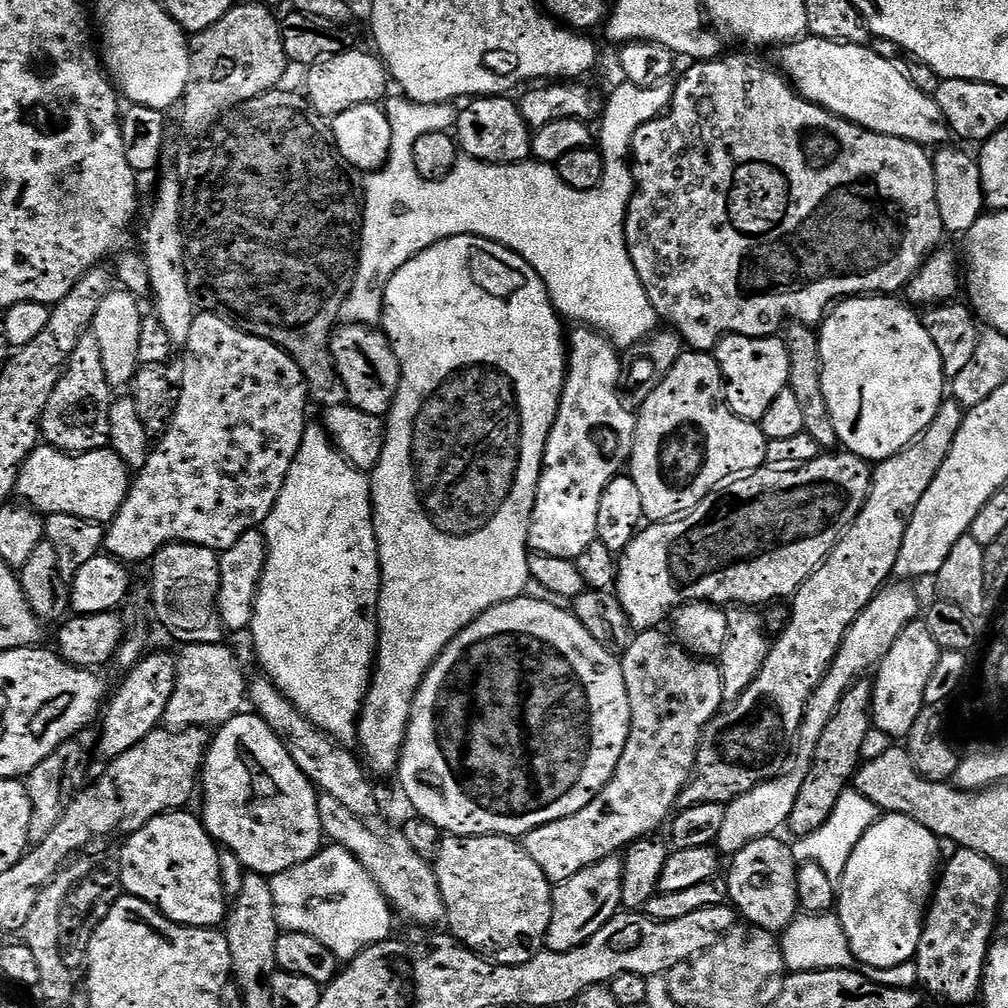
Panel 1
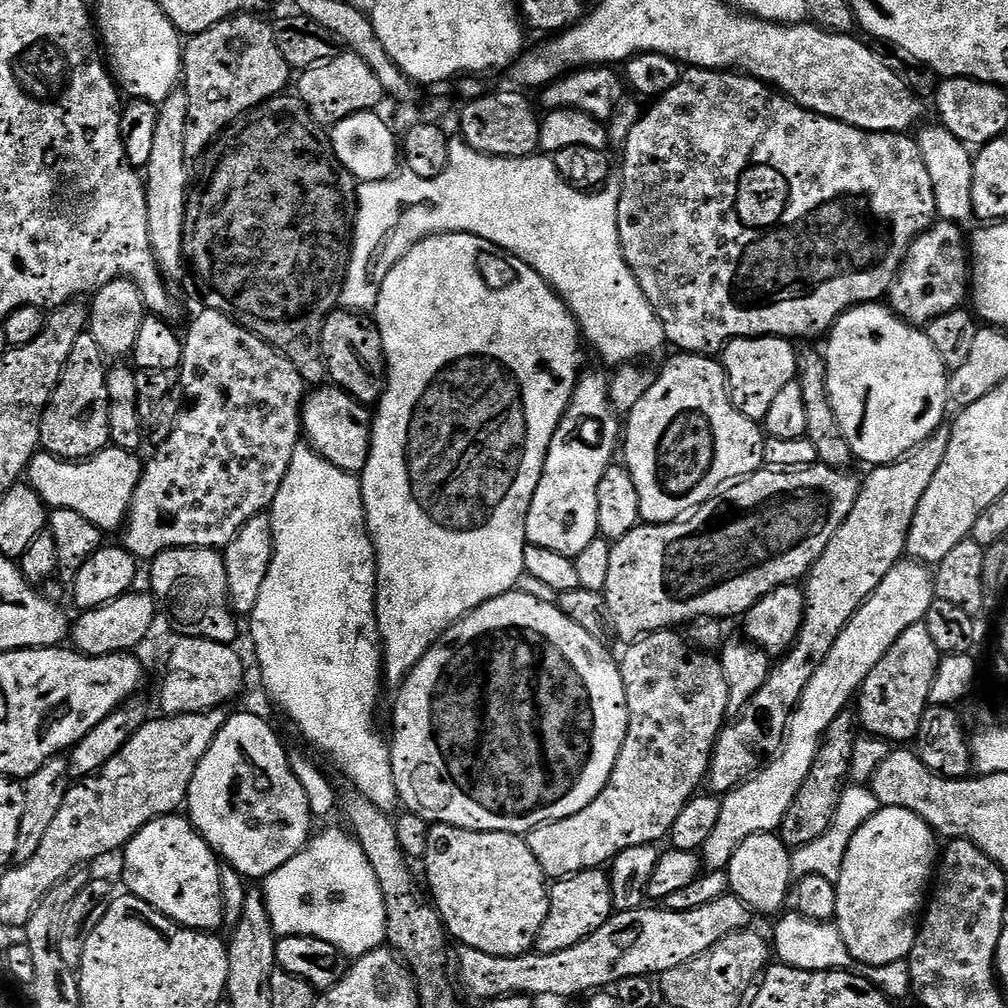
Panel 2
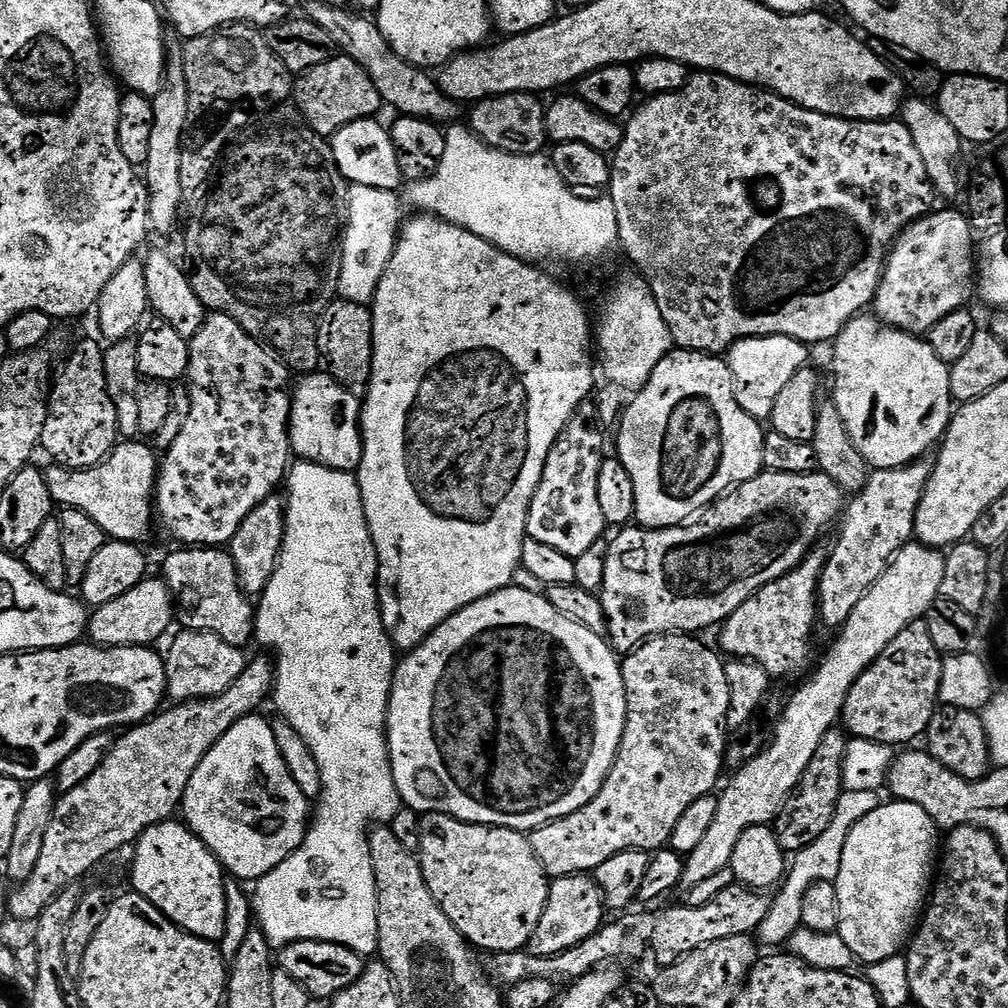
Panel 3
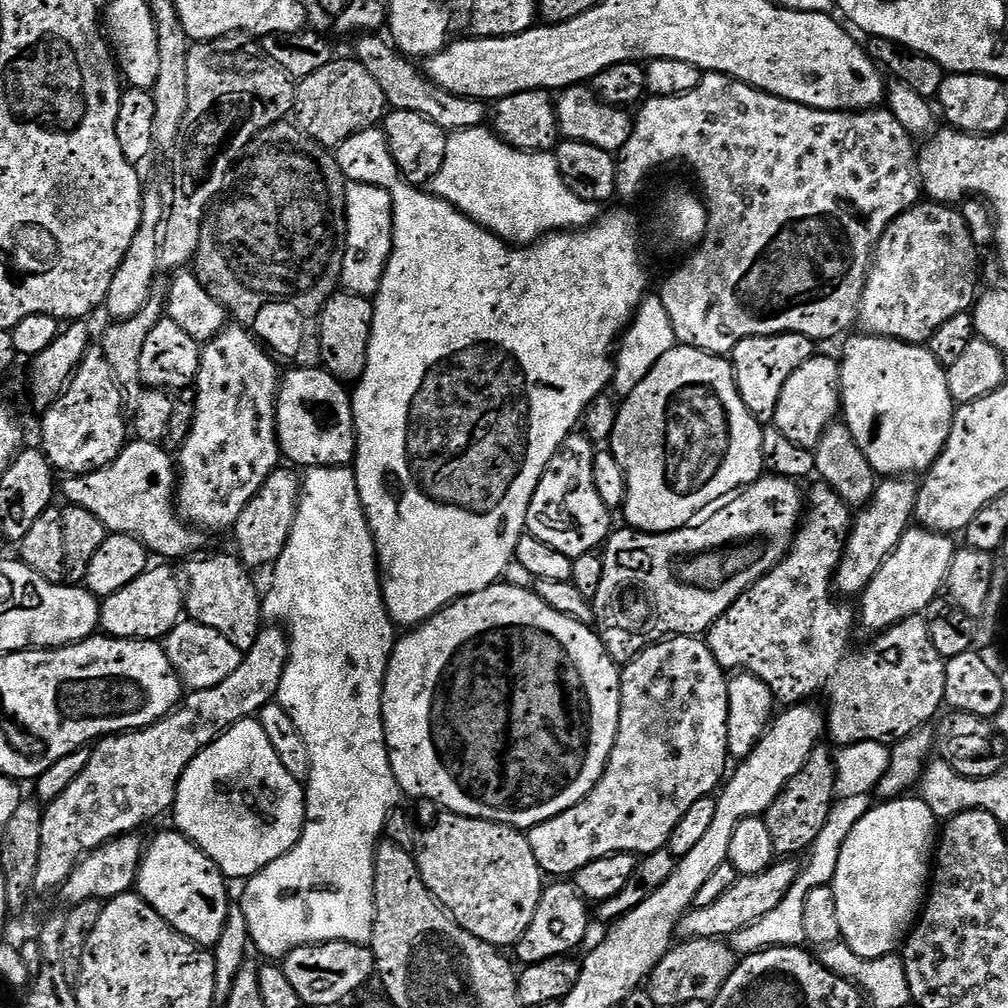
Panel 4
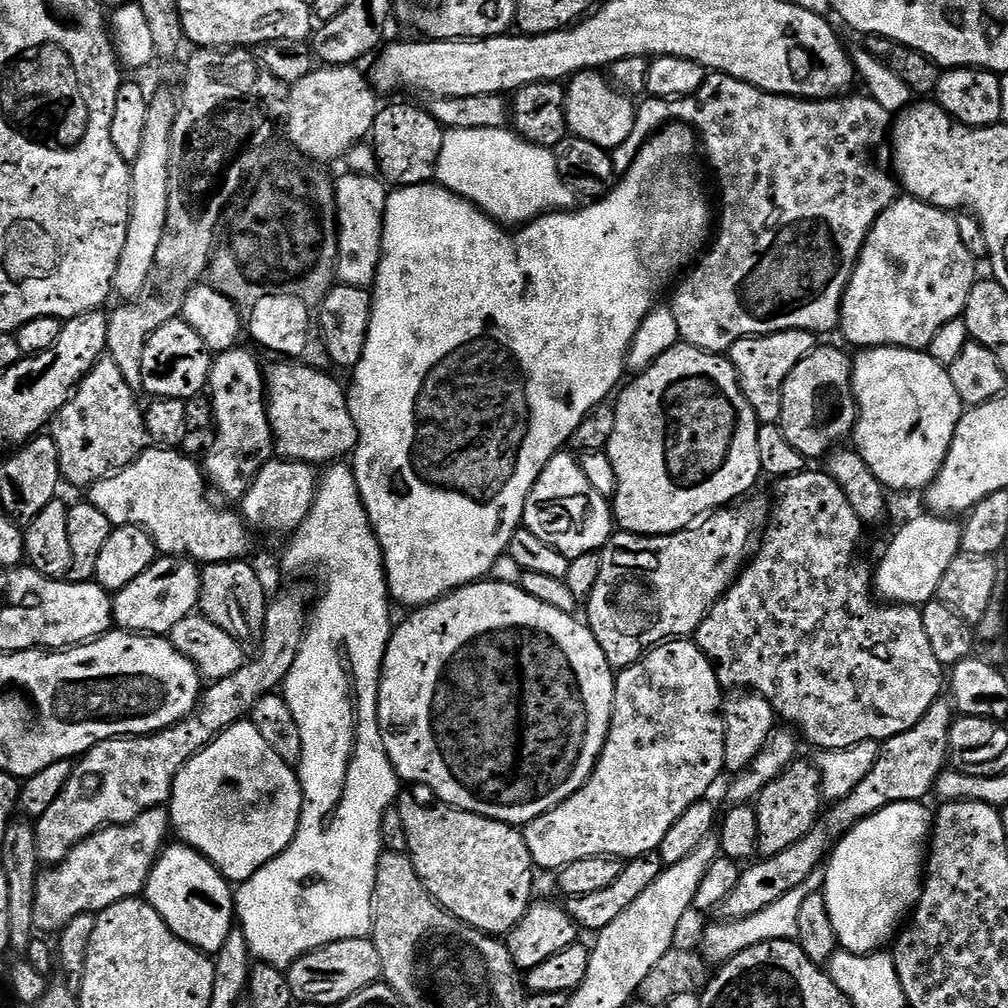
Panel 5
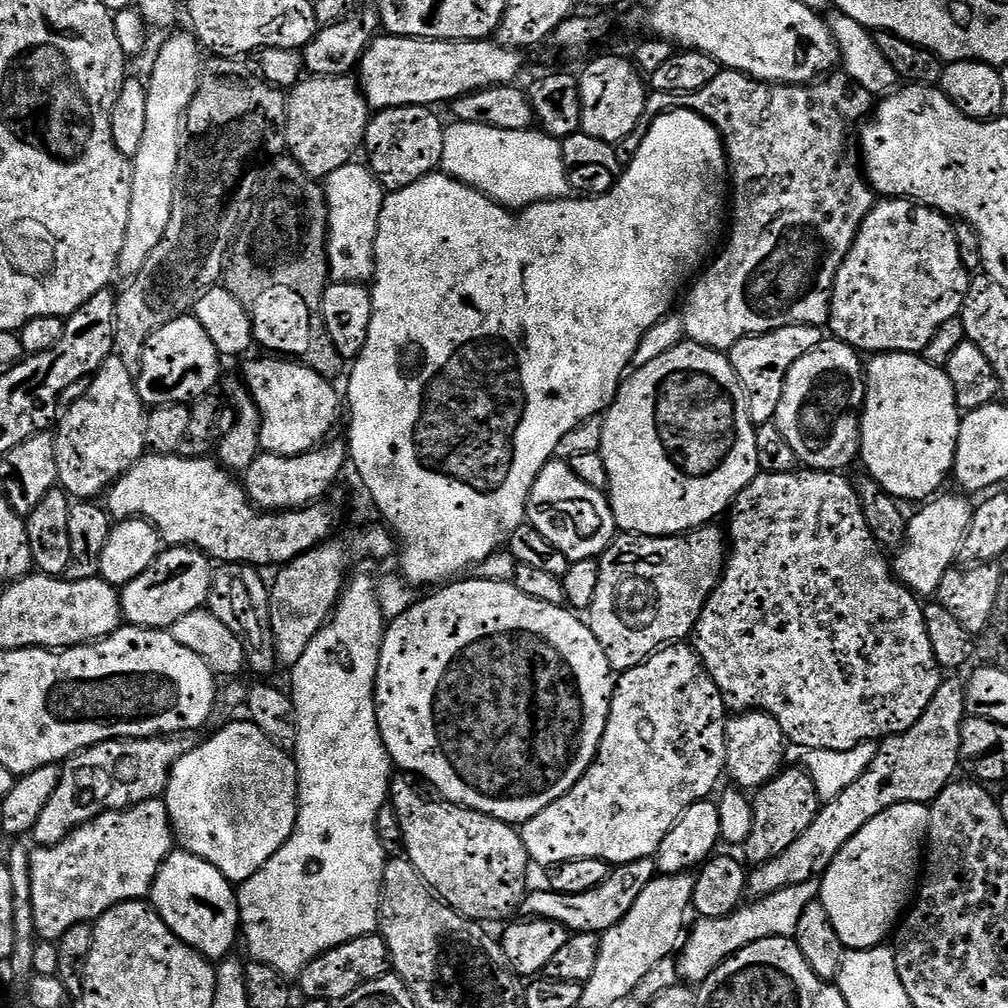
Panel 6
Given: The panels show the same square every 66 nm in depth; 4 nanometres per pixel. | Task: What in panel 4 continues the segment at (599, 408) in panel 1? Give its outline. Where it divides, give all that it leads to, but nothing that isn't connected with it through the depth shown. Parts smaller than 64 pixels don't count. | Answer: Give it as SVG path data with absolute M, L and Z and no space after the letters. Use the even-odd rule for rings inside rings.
M573 434L569 436L546 466L546 470L538 482L538 490L534 490L534 498L530 502L528 511L527 531L531 536L546 542L546 546L554 546L554 550L573 558L587 552L597 551L607 541L614 528L612 525L613 513L602 502L602 498L598 498L598 490L592 482L593 455L594 444L587 435Z

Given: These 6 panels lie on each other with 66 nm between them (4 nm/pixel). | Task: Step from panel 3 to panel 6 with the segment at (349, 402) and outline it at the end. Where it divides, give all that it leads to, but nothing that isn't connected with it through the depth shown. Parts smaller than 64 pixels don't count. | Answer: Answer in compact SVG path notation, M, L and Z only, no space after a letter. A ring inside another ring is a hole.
M264 358L268 360L252 360L244 368L246 387L252 400L260 411L262 431L260 446L265 452L273 452L275 456L301 456L310 450L321 447L333 435L332 427L340 420L342 412L342 396L336 393L336 384L318 374L312 368L295 362L289 363L284 358Z

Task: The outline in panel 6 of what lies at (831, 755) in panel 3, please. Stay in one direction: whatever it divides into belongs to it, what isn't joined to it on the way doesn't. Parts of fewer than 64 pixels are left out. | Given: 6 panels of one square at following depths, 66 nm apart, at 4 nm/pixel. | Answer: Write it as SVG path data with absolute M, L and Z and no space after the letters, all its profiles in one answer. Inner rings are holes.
M803 766L785 767L769 784L755 789L751 797L754 810L754 826L750 838L742 845L742 852L748 855L747 863L755 866L778 858L782 850L787 850L793 842L798 842L814 818L818 818L822 801L815 786L815 780Z

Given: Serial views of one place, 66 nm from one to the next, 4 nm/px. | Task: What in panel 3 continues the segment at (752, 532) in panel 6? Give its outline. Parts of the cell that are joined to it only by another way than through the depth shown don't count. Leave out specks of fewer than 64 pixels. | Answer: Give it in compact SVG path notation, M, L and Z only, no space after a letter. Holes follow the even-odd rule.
M809 551L794 570L746 598L746 602L742 602L742 606L738 606L738 610L734 610L719 629L719 647L725 653L728 651L729 657L761 664L772 678L807 673L813 663L812 631L816 624L818 628L818 593L825 559L823 551ZM923 620L906 626L906 630L882 650L879 658L860 675L850 690L842 713L847 735L893 746L908 746L911 740L919 736L921 739L938 707L943 665L944 656L934 646Z

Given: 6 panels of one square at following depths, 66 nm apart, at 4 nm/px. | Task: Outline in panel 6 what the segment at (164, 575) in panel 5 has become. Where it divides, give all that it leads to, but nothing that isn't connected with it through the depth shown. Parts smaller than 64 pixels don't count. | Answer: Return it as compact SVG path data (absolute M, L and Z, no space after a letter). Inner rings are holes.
M172 546L161 551L156 561L147 568L134 582L123 585L120 592L120 610L123 619L134 628L158 628L161 630L171 629L178 618L182 618L191 612L199 612L207 605L208 596L212 593L212 577L214 564L209 557L205 556L198 548L191 546Z

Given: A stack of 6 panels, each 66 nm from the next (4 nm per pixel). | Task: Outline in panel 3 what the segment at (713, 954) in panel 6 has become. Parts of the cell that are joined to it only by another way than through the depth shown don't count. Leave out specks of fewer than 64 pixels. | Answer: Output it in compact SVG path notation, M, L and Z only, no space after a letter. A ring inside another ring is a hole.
M870 790L841 792L838 806L834 810L834 818L830 818L830 826L826 826L826 831L815 842L810 842L810 846L806 846L806 850L795 853L791 857L790 867L782 881L782 887L775 893L775 895L777 894L776 900L774 896L774 920L776 916L778 939L787 941L802 927L802 898L806 894L806 890L810 890L810 886L814 886L814 882L834 882L838 878L838 870L842 866L842 850L850 830L855 824L862 822L862 818L866 818L866 814L879 808L881 803L880 792Z

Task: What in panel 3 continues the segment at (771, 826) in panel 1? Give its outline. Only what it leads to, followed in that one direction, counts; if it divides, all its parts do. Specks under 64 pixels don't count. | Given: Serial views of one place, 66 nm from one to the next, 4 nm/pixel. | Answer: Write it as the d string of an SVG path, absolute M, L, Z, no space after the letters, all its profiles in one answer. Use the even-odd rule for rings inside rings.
M909 542L905 548L898 550L898 554L888 563L888 568L882 574L882 578L878 578L878 582L870 586L862 602L854 606L854 614L850 614L850 618L839 629L840 637L833 642L832 649L824 656L824 661L820 665L819 663L815 665L817 668L816 673L814 673L815 668L811 673L812 680L806 681L789 698L788 705L785 706L784 713L781 714L780 721L776 724L772 745L769 748L767 745L747 764L739 765L735 769L736 777L728 785L727 783L723 785L724 793L722 793L722 788L718 796L718 810L709 832L706 833L706 838L702 838L702 843L692 852L687 853L686 867L680 879L685 889L698 886L698 882L710 878L710 874L718 874L718 870L729 867L732 863L734 846L738 846L738 838L742 838L742 834L750 826L771 825L775 821L785 800L798 786L802 774L806 774L806 766L810 766L810 758L814 758L814 750L818 750L818 742L822 742L822 738L830 729L837 727L844 711L846 698L858 682L860 675L879 658L882 650L886 650L886 646L890 646L890 642L894 642L894 638L898 638L898 634L902 634L902 630L906 630L906 626L910 626L916 620L923 620L930 606L936 600L941 599L940 587L944 573L944 557L945 553L941 549L928 547L919 542Z

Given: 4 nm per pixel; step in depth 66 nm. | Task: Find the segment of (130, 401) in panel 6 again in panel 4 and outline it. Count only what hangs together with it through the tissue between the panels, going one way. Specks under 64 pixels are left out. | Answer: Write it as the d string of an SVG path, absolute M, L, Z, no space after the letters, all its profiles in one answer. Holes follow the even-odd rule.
M89 347L67 388L43 413L44 421L40 424L40 436L44 439L42 450L53 469L60 471L61 468L64 474L81 476L114 462L130 439L130 424L126 412L124 416L124 408L124 393L110 370L110 362L106 362L103 347Z

